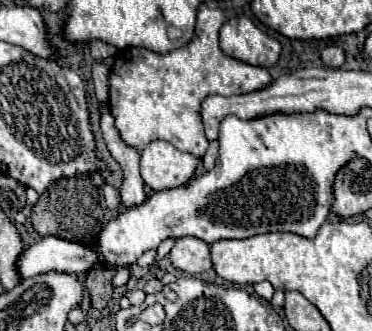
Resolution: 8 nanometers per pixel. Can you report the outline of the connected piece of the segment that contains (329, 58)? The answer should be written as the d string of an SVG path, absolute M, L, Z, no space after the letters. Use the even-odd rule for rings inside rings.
M327 47L327 49L321 53L321 61L325 63L325 67L339 69L339 67L345 63L345 53L343 53L339 47Z

